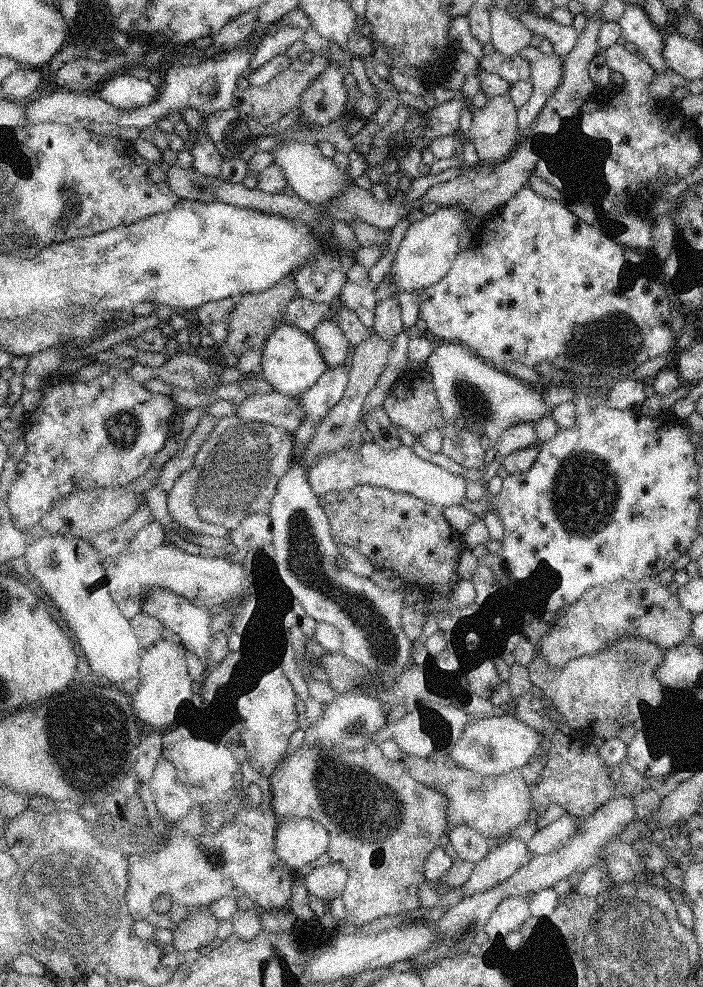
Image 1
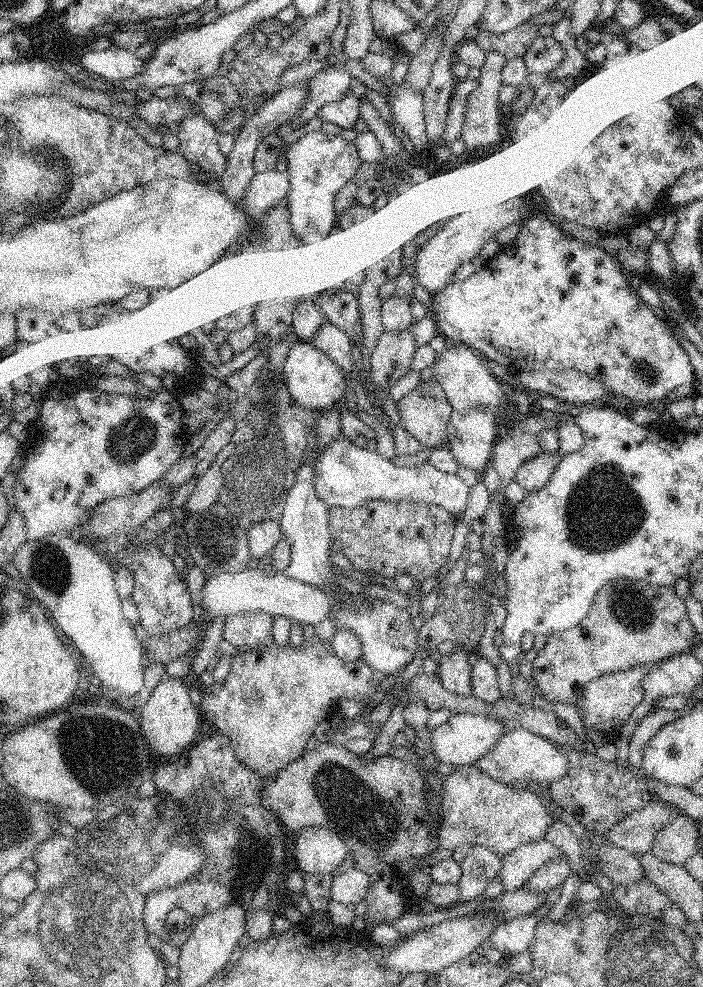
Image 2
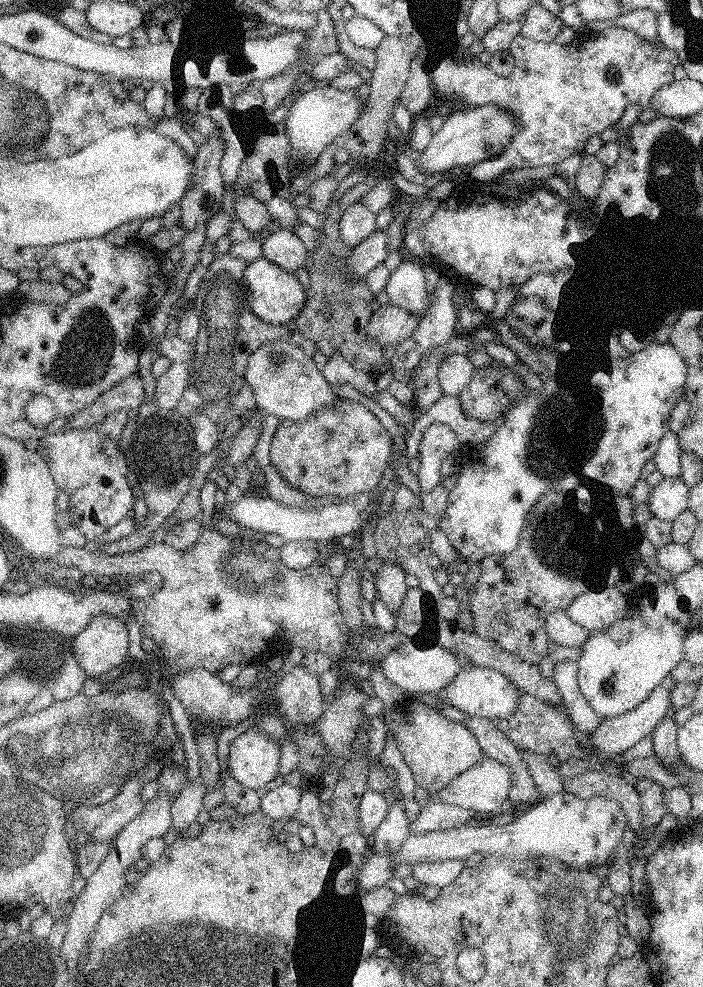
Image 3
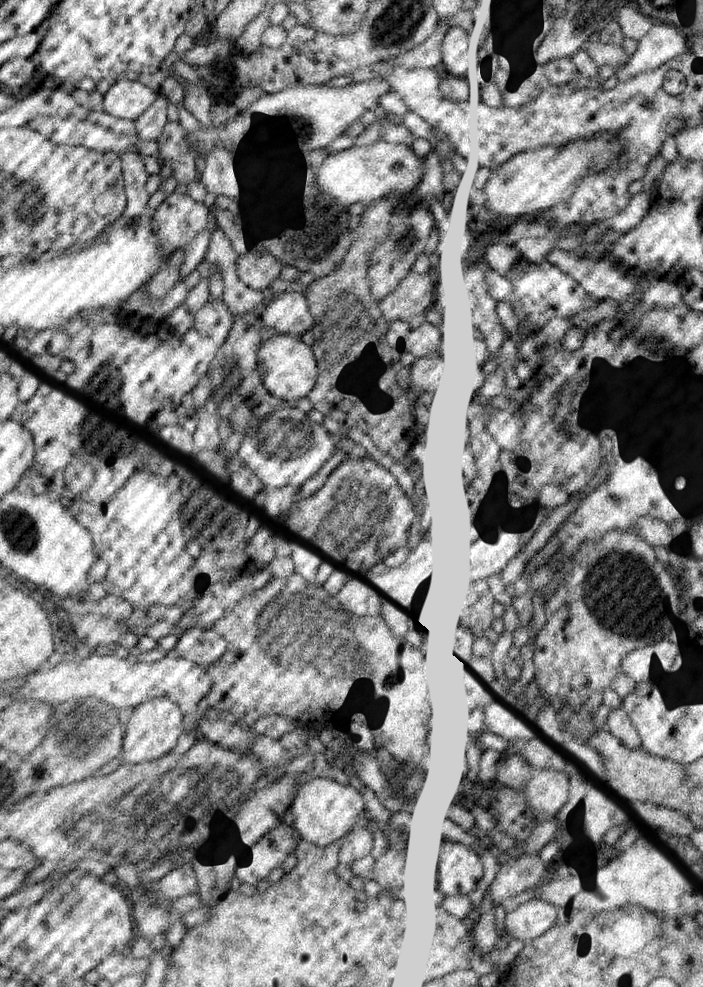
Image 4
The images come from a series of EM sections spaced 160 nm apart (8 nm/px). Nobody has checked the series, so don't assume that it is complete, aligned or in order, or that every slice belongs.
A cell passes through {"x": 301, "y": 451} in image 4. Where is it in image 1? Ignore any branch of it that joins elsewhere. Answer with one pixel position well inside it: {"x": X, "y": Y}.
{"x": 402, "y": 470}

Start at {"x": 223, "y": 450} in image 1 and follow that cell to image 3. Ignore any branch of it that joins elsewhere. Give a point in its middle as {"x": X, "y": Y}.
{"x": 230, "y": 332}

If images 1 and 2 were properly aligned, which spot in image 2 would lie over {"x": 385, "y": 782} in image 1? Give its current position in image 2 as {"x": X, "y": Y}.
{"x": 392, "y": 797}

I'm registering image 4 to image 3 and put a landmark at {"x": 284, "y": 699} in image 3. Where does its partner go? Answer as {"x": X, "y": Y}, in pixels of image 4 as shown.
{"x": 340, "y": 753}

